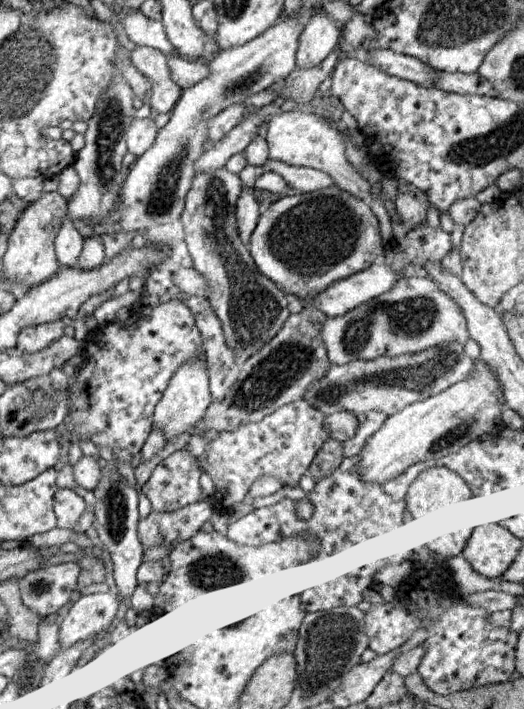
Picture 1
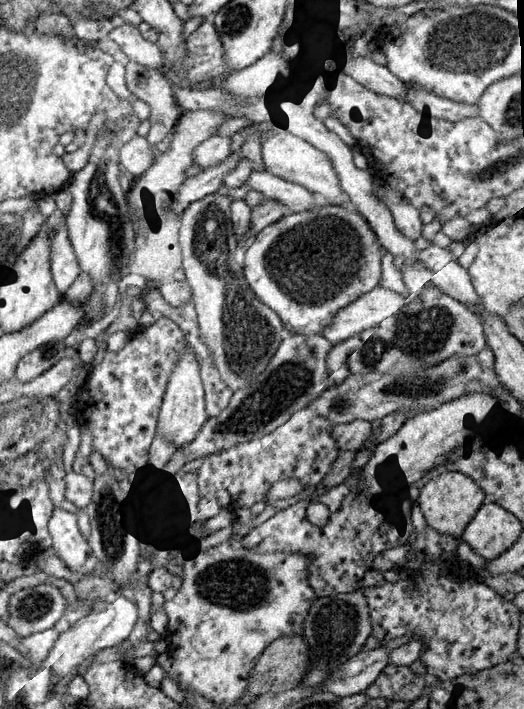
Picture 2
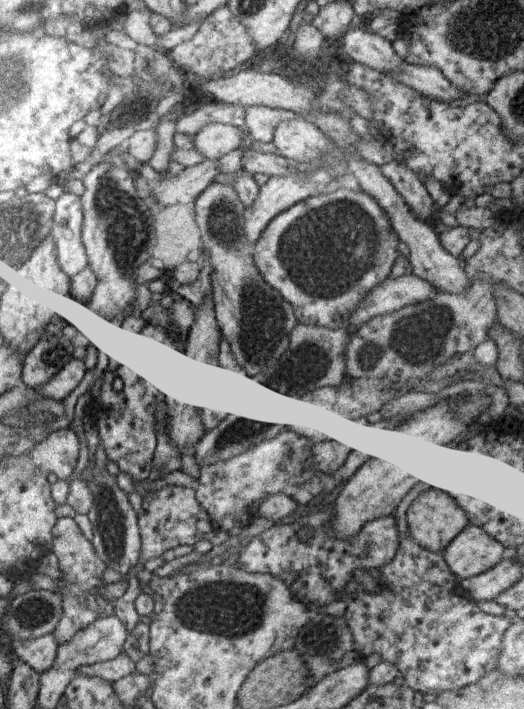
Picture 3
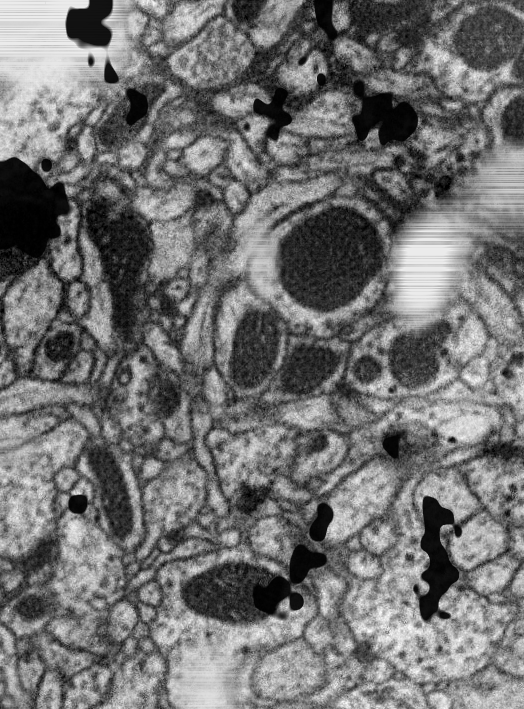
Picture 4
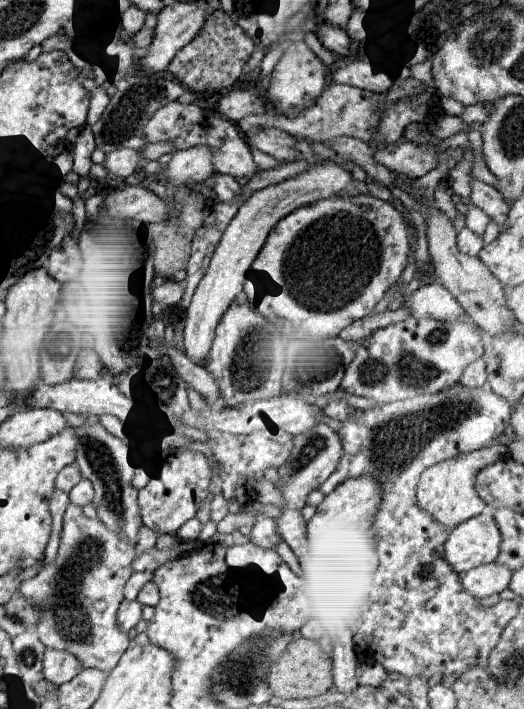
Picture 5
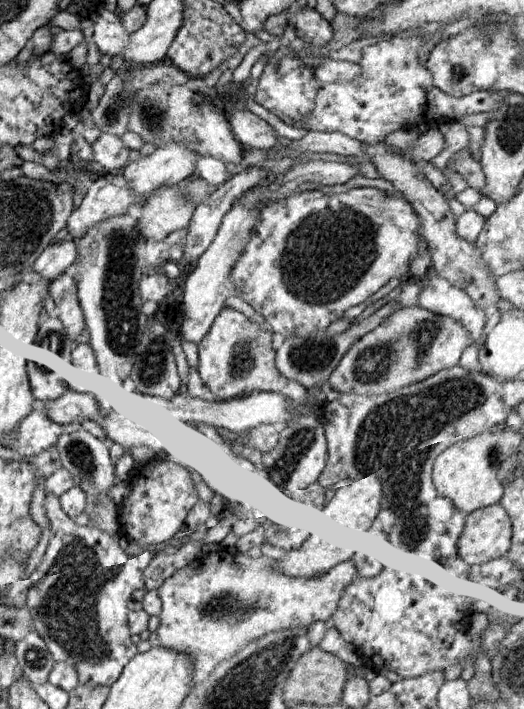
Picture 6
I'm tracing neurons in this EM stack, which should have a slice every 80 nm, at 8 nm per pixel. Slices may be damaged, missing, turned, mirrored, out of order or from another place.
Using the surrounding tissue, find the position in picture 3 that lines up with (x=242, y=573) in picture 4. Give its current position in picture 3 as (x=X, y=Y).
(x=235, y=588)

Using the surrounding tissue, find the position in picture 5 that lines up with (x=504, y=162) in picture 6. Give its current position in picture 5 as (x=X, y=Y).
(x=508, y=176)

